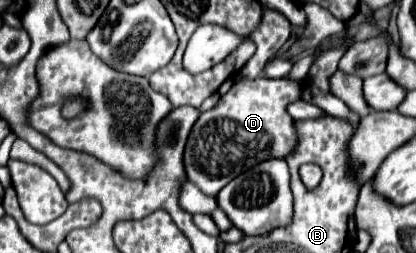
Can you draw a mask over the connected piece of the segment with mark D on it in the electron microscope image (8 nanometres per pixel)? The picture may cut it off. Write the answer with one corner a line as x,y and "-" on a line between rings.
239,78
231,90
219,98
215,108
203,112
195,122
183,156
187,178
205,194
215,196
229,180
253,168
257,162
261,164
273,158
285,160
285,156
291,156
299,138
287,104
301,98
303,86
303,80
291,78

